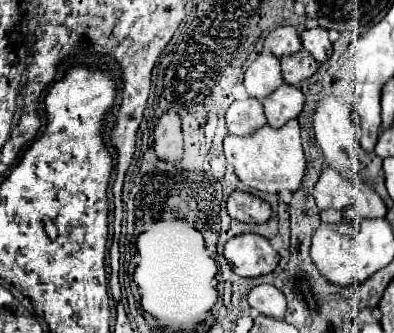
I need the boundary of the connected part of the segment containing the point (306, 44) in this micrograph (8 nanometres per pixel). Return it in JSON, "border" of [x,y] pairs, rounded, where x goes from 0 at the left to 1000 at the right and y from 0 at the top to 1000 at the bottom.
{"border":[[[817,81],[802,87],[777,87],[766,105],[766,141],[807,183],[807,189],[827,189],[843,165],[843,129],[832,117],[832,93]]]}

